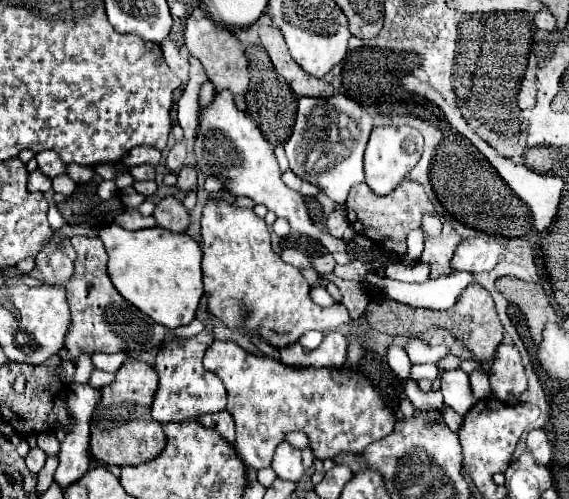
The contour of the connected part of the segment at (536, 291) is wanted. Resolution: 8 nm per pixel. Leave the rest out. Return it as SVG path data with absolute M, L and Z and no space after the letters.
M502 277L502 279L496 279L496 289L504 295L504 299L520 307L520 311L526 315L534 343L540 343L542 329L544 329L544 323L548 321L548 309L550 309L550 301L542 285L526 283L518 277L514 279Z

